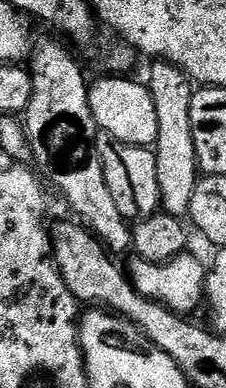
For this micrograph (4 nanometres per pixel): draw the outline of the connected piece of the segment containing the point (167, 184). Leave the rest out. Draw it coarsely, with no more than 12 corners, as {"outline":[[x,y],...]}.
{"outline":[[155,61],[147,79],[158,115],[161,207],[187,217],[200,179],[184,70]]}

